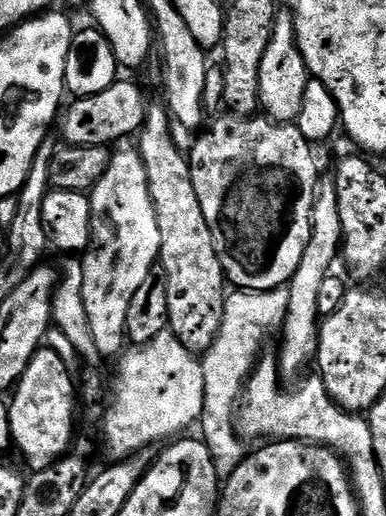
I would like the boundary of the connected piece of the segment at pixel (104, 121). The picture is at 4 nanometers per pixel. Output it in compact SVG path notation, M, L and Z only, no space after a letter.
M118 79L110 87L106 87L106 91L98 91L98 95L93 97L81 97L71 102L73 105L69 107L63 114L64 117L64 138L63 140L70 145L107 145L111 146L112 141L120 141L123 137L139 134L141 126L144 125L144 110L146 108L146 100L144 101L144 93L132 81L124 81Z

